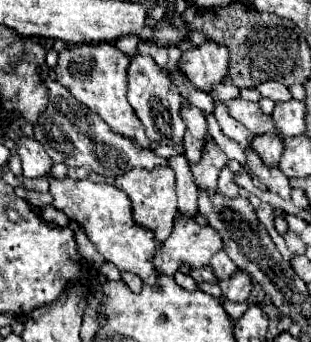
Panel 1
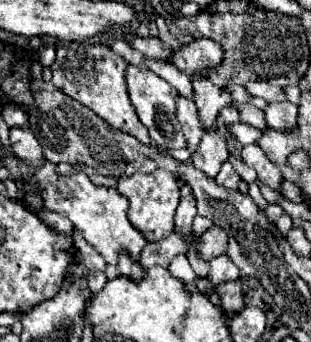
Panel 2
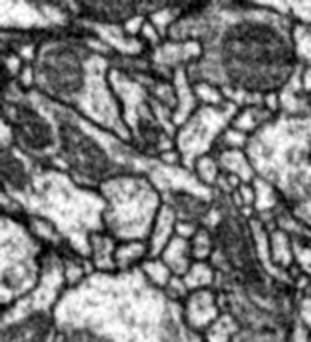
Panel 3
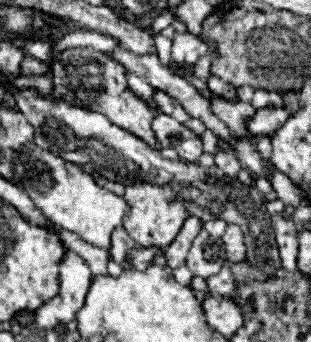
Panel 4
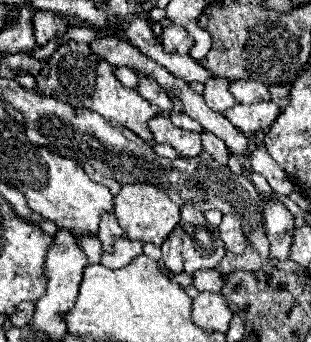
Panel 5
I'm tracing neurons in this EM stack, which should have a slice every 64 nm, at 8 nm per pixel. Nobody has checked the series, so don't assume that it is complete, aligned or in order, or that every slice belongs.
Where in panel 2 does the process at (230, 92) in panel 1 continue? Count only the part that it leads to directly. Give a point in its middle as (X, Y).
(209, 99)

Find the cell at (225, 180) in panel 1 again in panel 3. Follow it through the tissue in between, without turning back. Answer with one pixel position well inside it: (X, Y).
(207, 168)

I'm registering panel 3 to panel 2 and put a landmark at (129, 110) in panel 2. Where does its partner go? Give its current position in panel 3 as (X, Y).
(112, 110)

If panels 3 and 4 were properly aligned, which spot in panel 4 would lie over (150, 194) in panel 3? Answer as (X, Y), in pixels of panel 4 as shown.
(175, 198)

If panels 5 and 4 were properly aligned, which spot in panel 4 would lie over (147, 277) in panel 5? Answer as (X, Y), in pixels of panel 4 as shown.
(151, 282)

